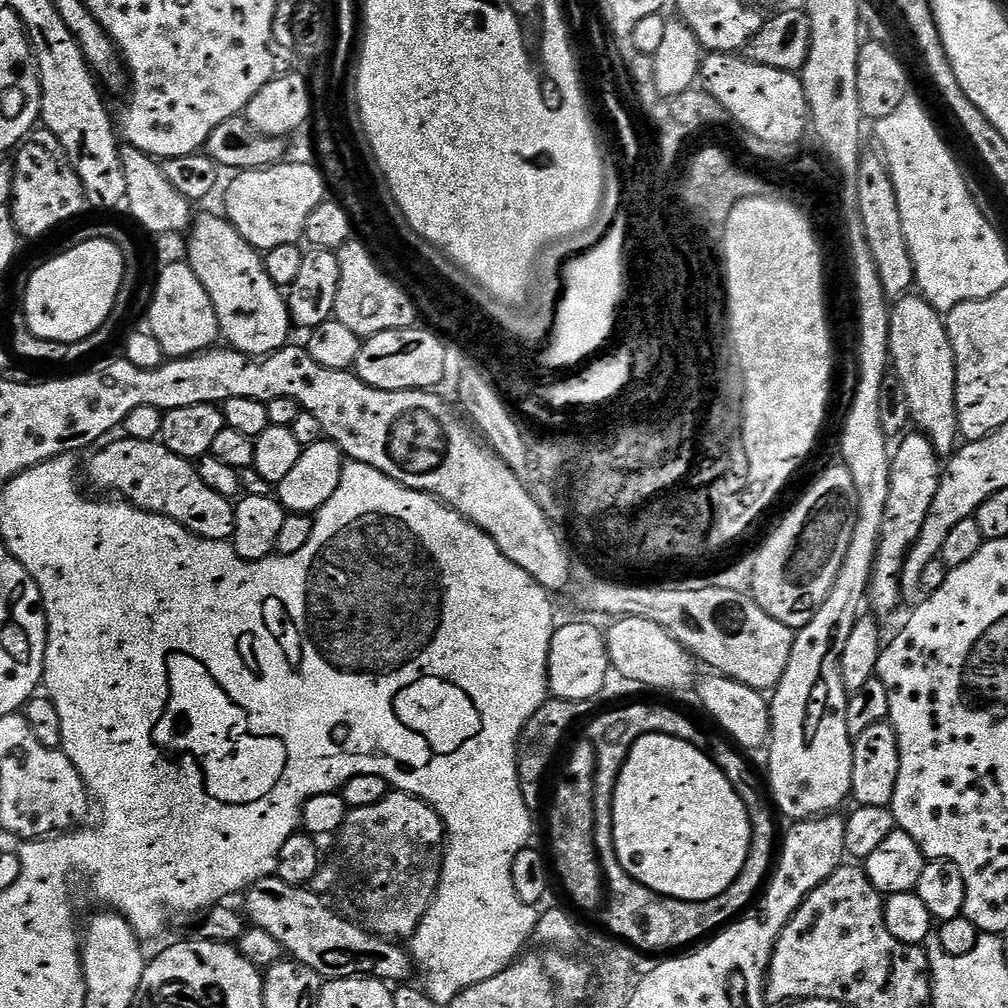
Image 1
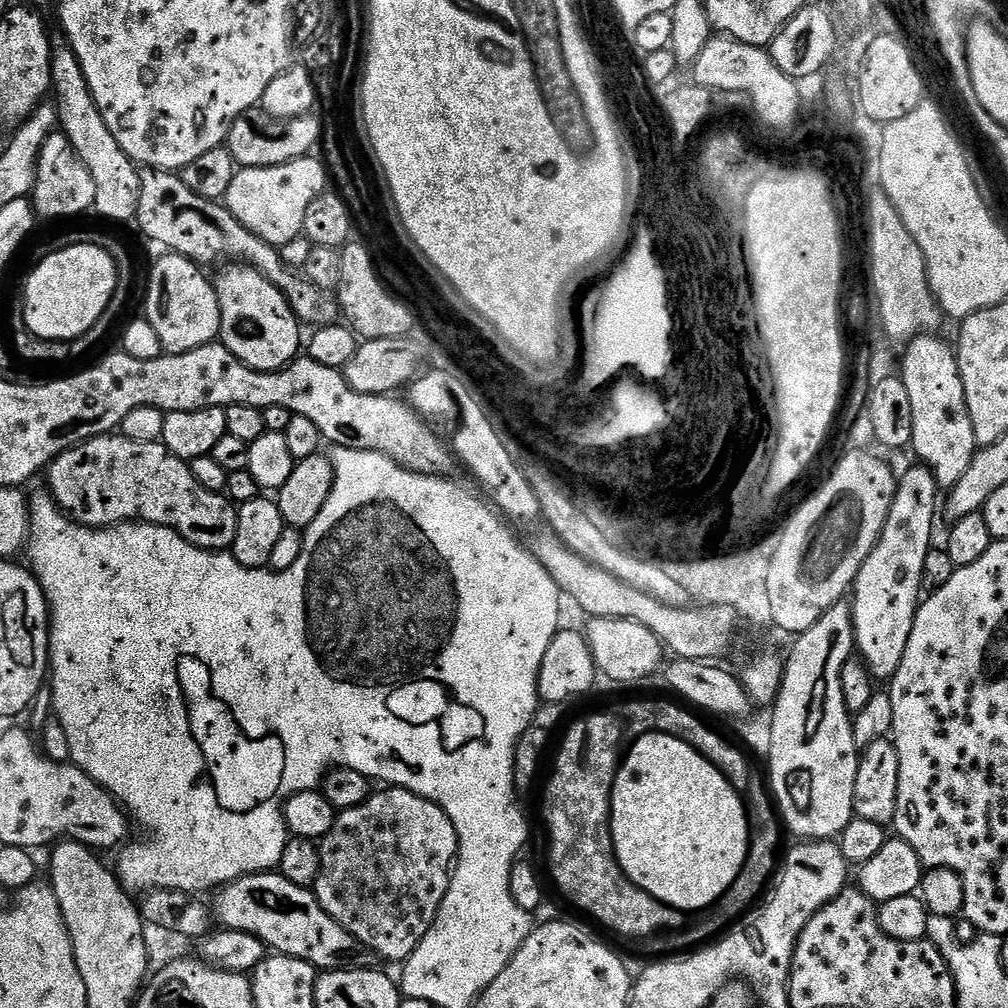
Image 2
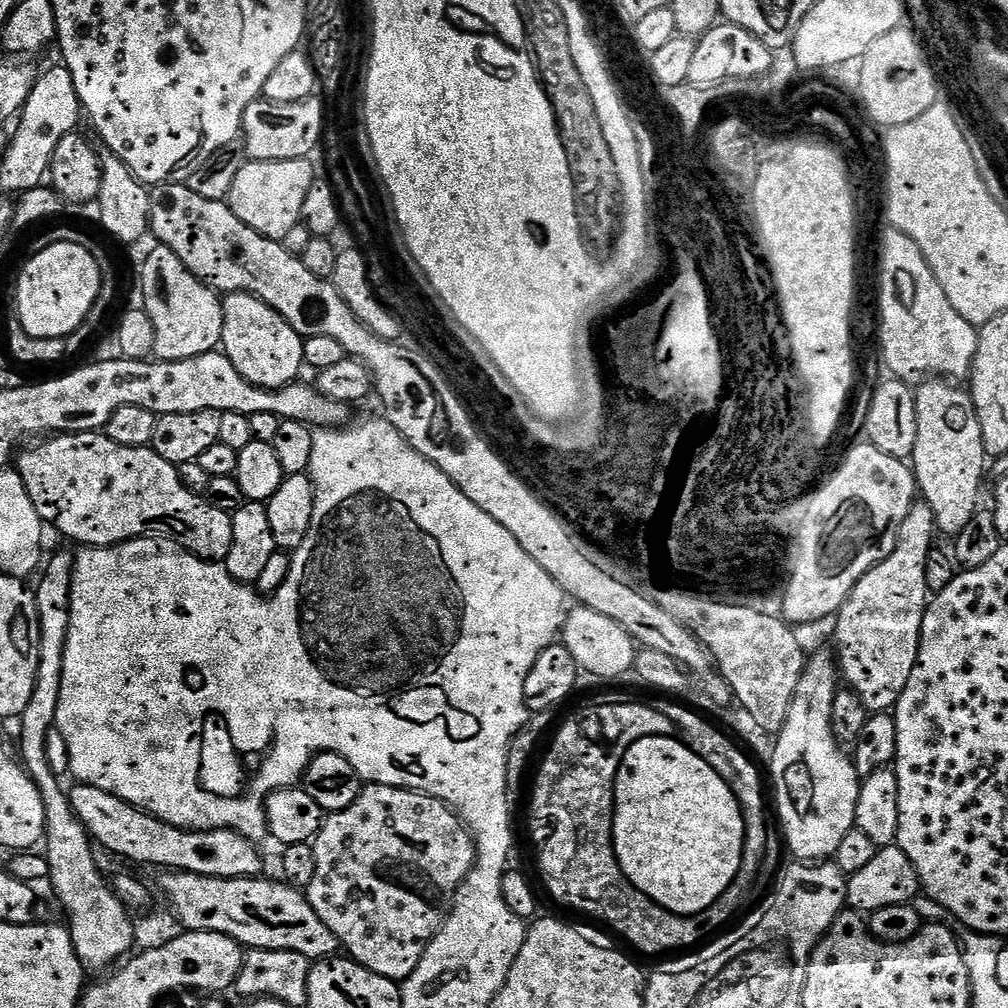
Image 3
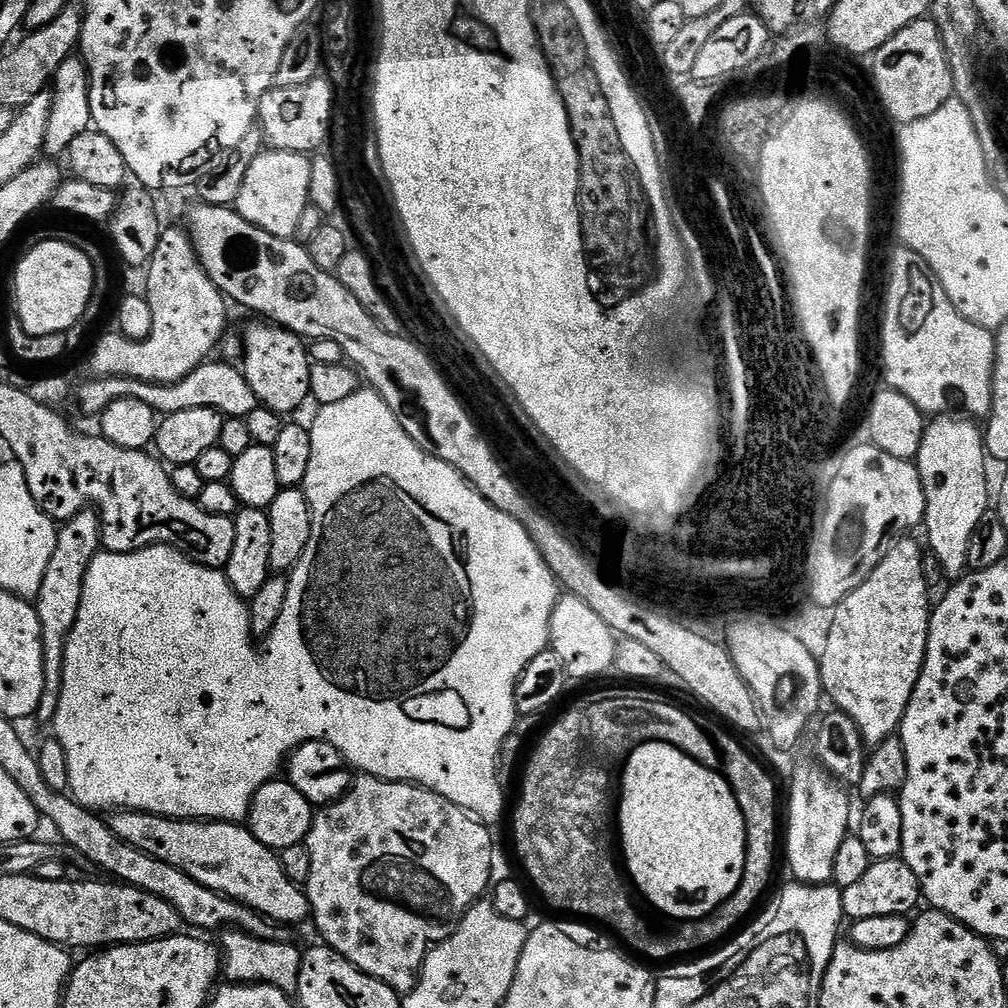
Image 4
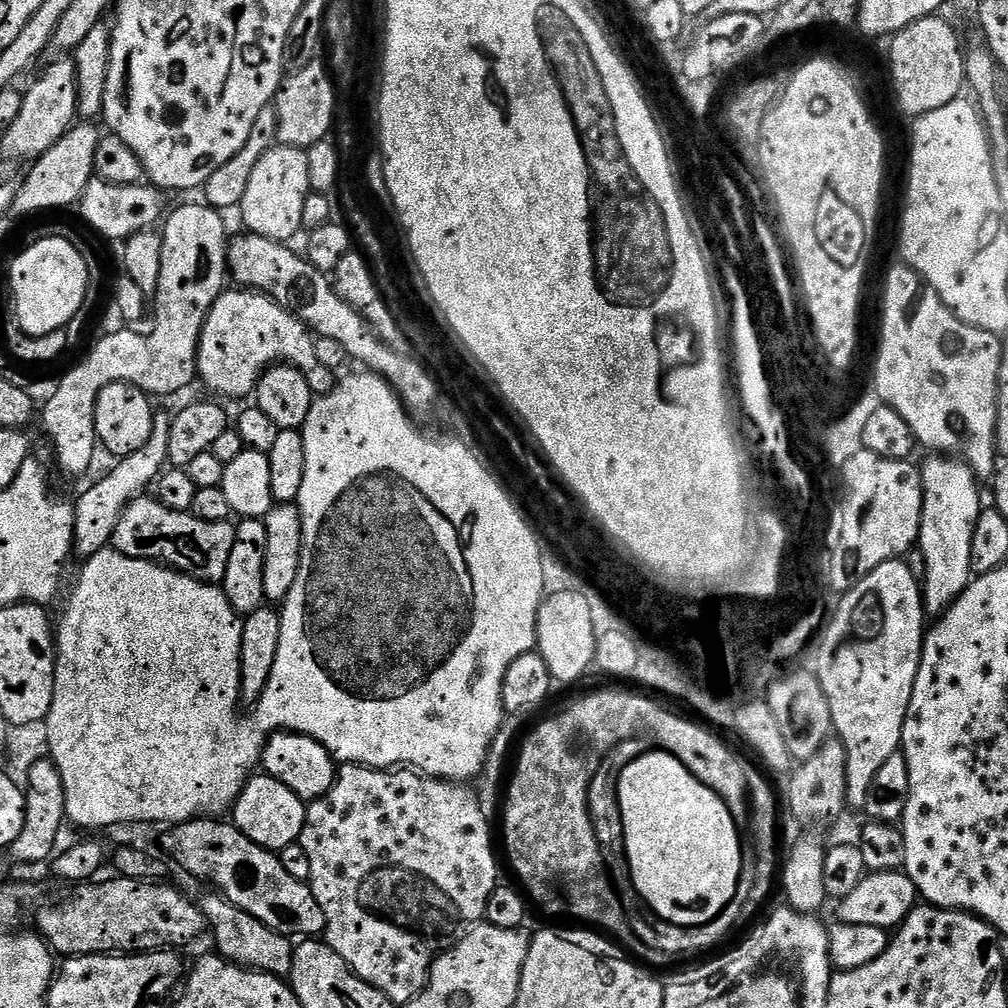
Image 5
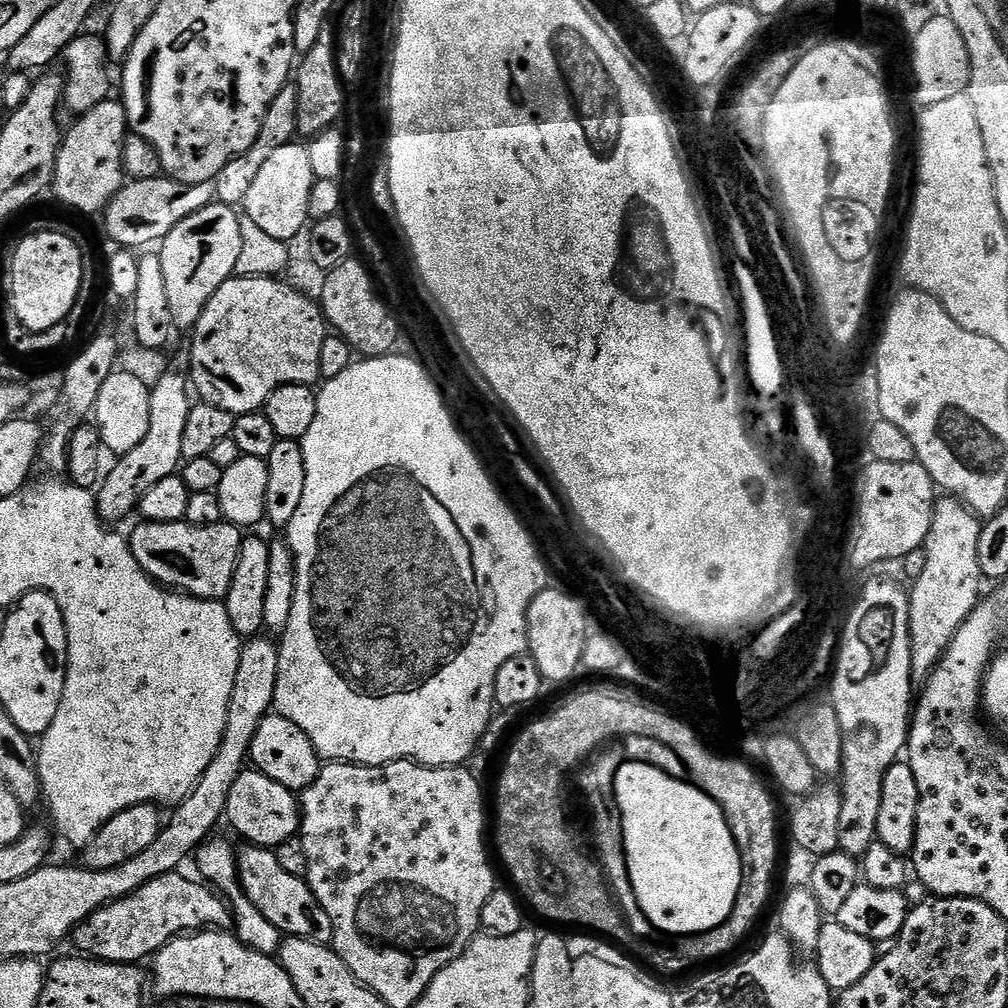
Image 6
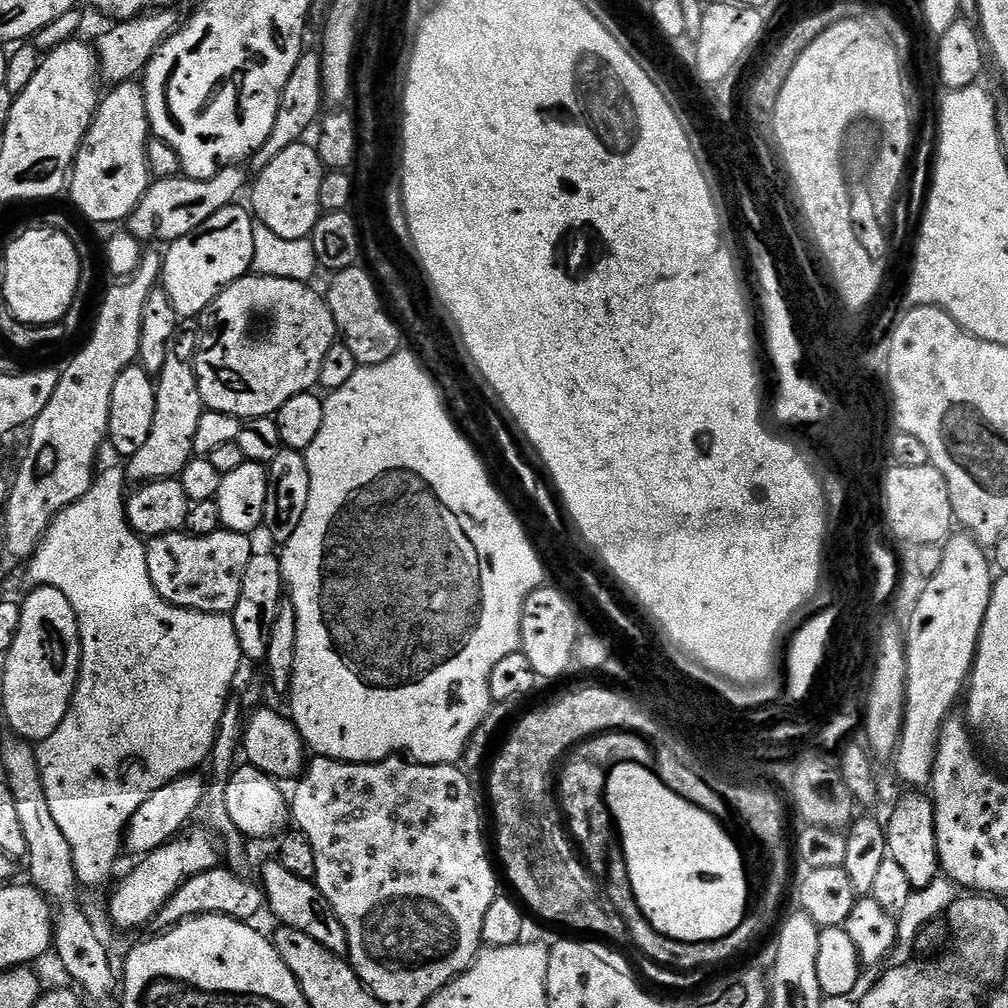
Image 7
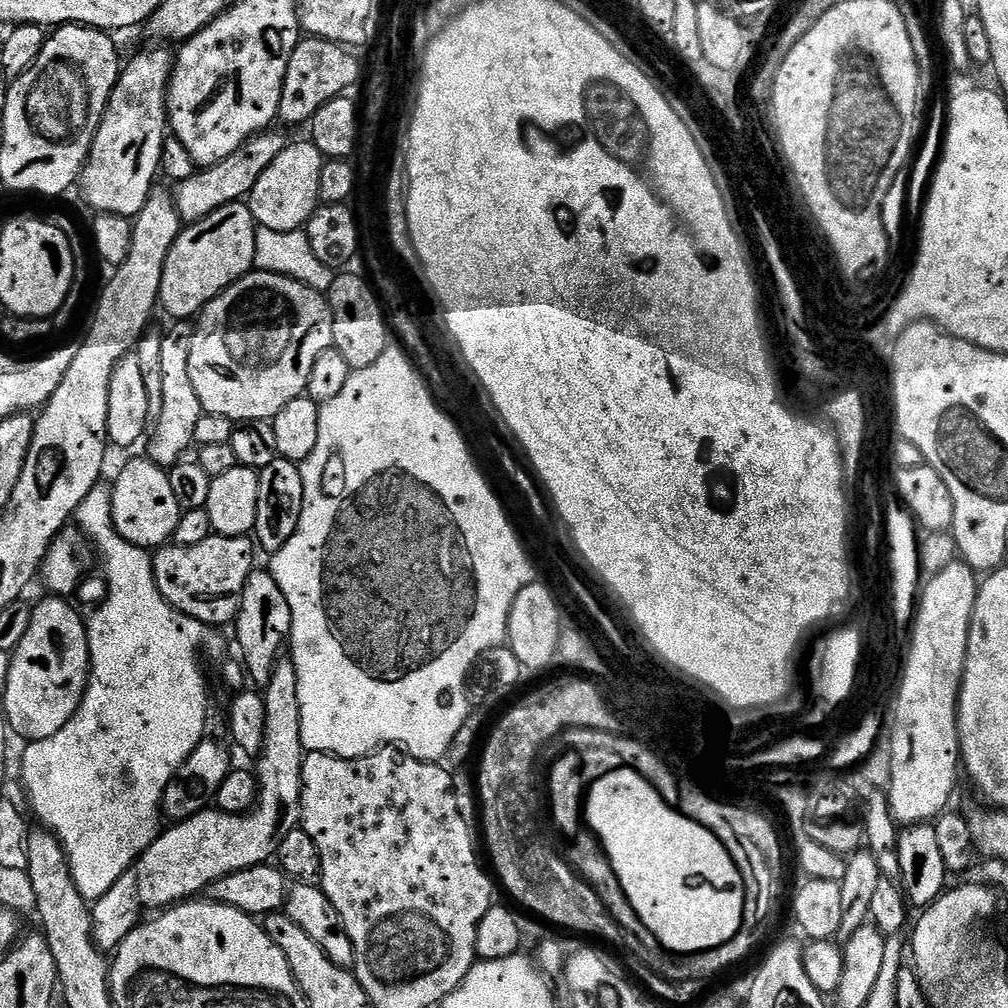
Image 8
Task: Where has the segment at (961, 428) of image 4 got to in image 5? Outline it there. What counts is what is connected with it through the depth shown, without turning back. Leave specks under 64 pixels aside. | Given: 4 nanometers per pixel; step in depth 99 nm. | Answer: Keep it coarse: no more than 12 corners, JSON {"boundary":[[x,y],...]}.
{"boundary":[[959,458],[922,464],[924,611],[974,578],[978,477]]}

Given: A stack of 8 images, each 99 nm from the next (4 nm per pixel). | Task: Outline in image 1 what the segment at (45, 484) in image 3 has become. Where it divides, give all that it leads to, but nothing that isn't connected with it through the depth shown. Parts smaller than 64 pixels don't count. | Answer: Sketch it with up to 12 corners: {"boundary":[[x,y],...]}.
{"boundary":[[159,439],[97,447],[88,480],[201,540],[231,541],[233,501]]}

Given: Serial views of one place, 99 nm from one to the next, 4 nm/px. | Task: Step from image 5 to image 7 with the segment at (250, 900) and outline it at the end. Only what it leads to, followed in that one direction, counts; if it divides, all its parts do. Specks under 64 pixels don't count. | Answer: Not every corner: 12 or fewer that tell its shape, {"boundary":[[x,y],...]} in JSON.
{"boundary":[[276,858],[261,870],[267,911],[336,956],[346,930],[313,881]]}

